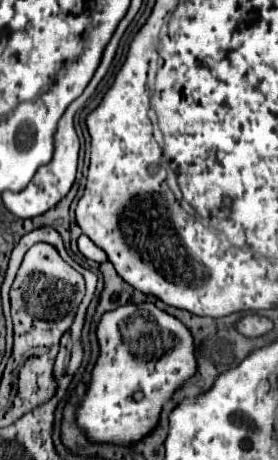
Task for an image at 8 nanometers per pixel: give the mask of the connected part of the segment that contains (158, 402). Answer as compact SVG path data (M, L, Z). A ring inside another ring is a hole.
M151 302L141 306L129 304L107 312L97 326L97 338L101 344L101 354L93 368L91 386L77 412L77 424L95 442L129 444L153 430L153 422L157 422L163 404L171 398L173 390L181 386L189 374L193 374L193 338L175 316L159 310Z

